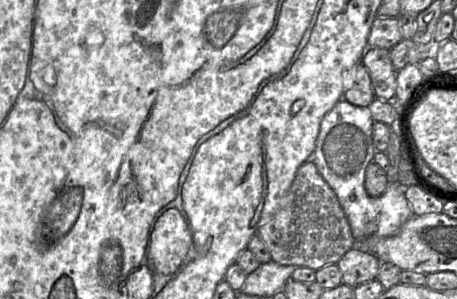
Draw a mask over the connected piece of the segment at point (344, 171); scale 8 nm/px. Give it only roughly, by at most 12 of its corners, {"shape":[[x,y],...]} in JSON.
{"shape":[[341,99],[310,159],[357,241],[395,235],[414,215],[405,187],[365,189],[376,153],[368,107]]}

